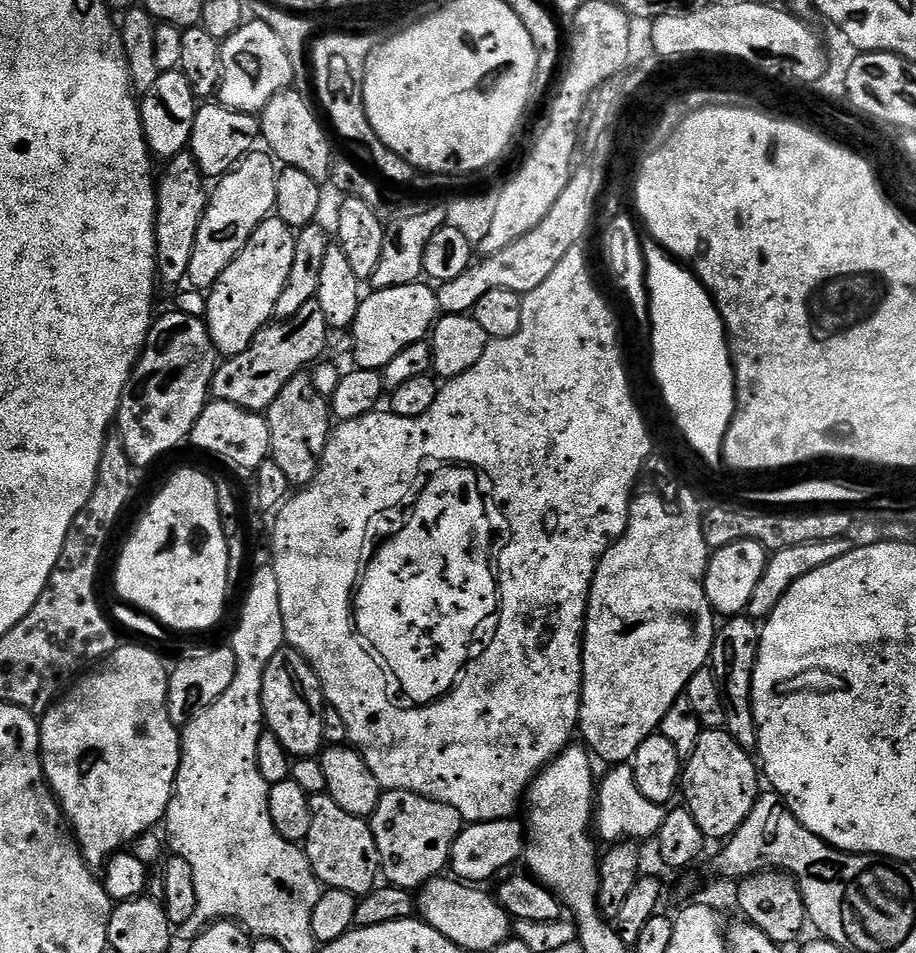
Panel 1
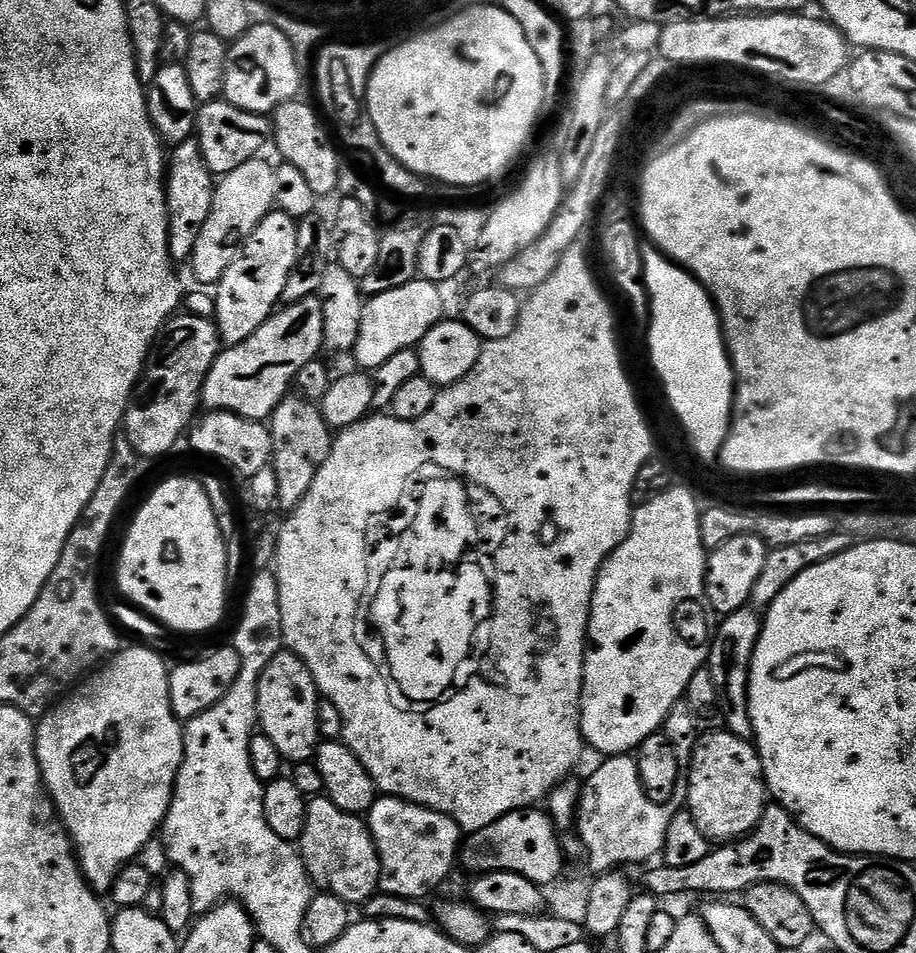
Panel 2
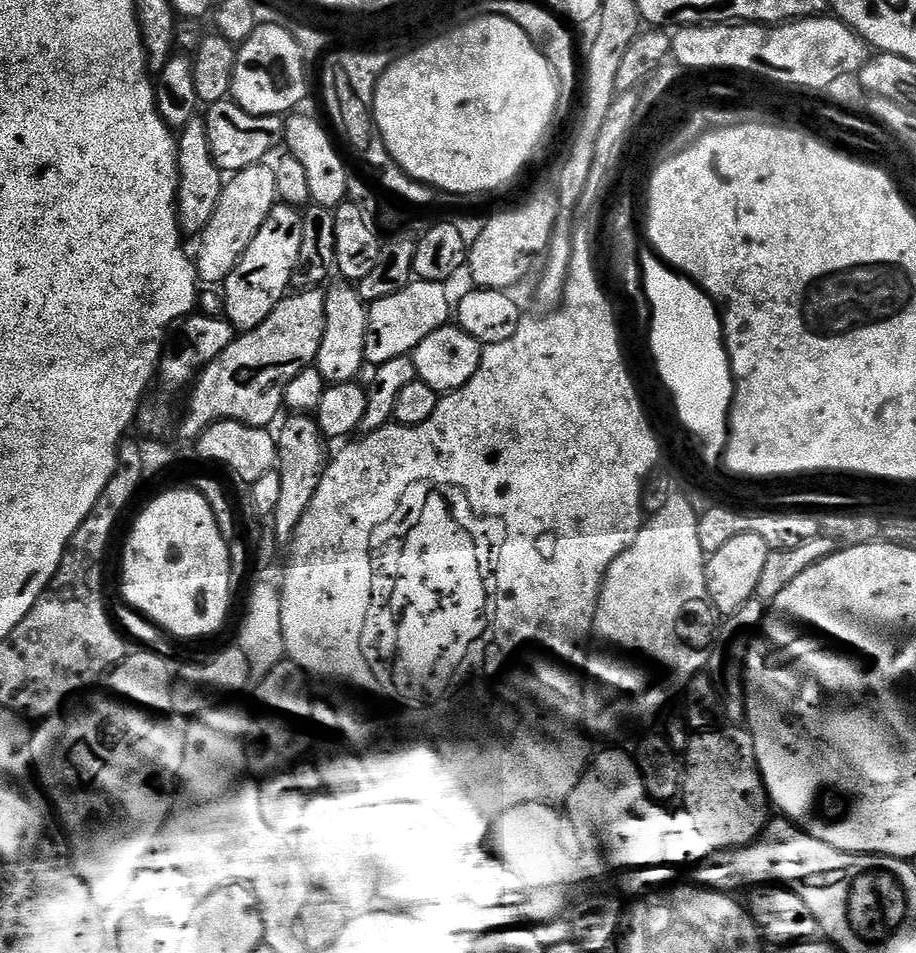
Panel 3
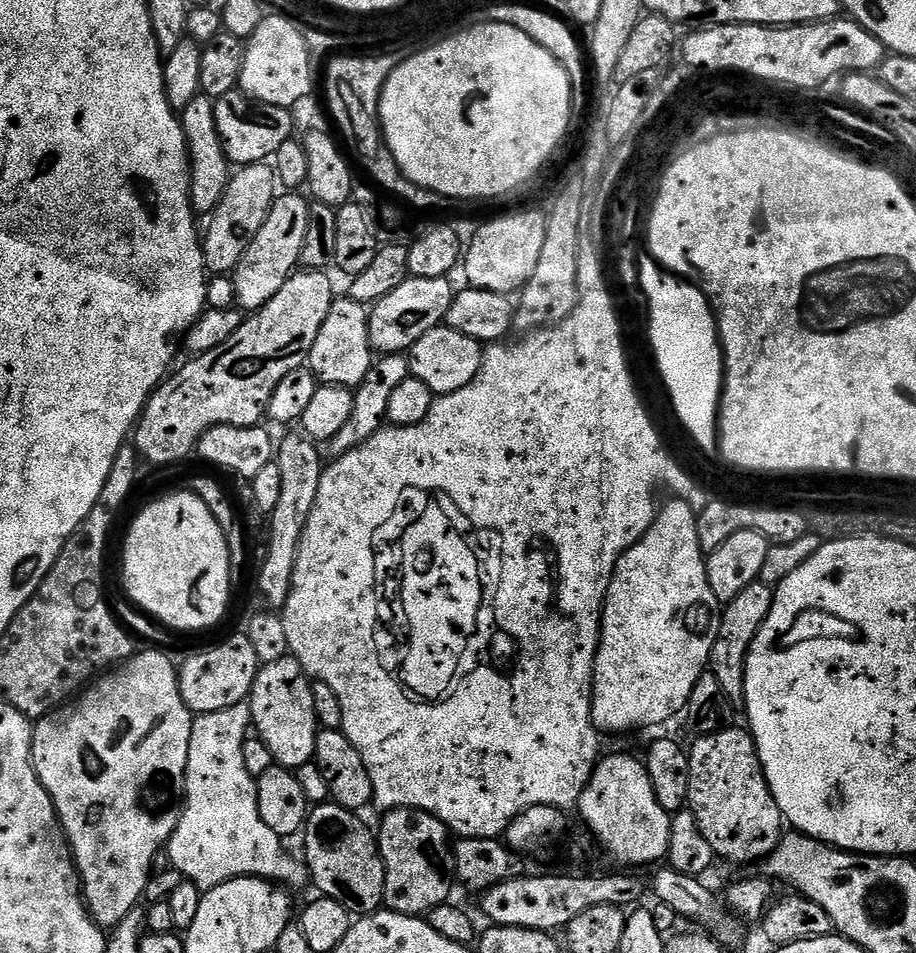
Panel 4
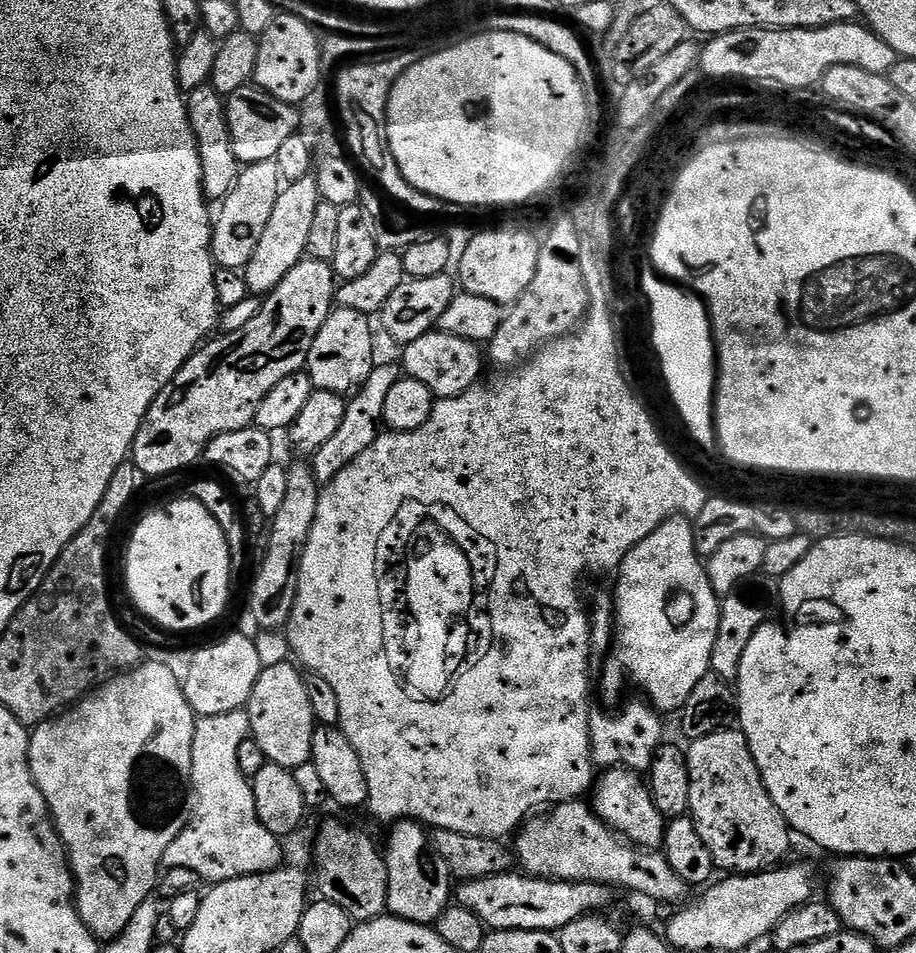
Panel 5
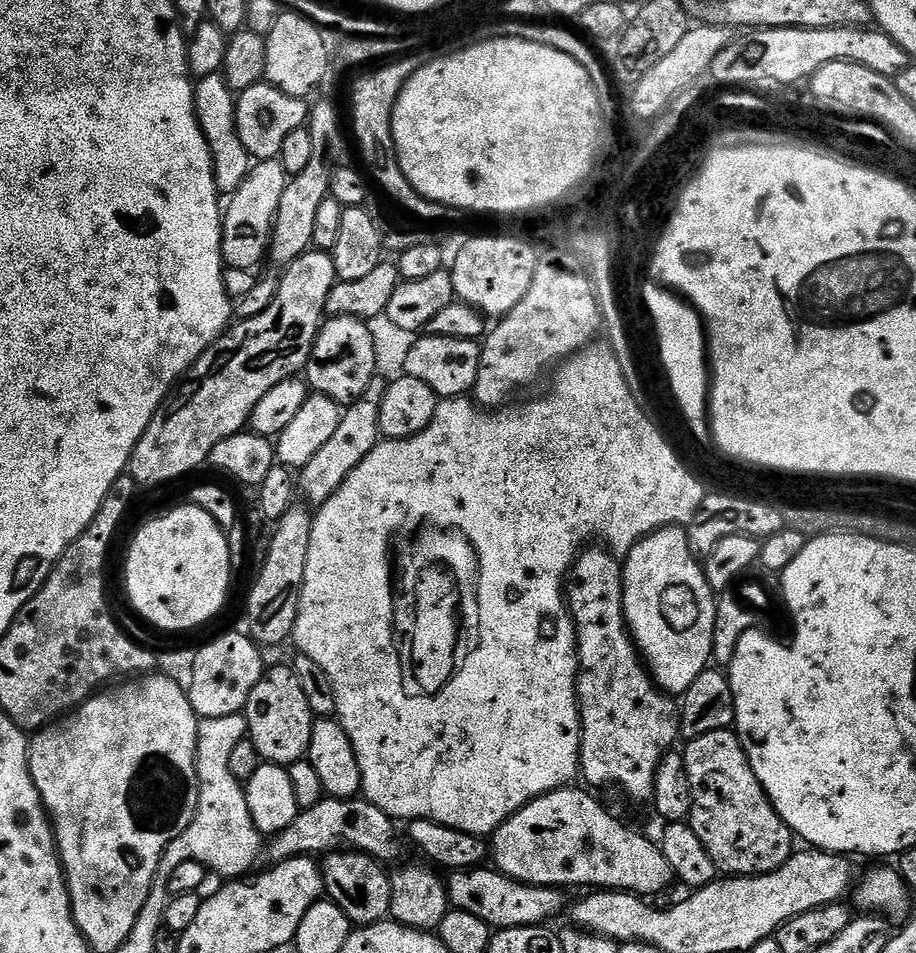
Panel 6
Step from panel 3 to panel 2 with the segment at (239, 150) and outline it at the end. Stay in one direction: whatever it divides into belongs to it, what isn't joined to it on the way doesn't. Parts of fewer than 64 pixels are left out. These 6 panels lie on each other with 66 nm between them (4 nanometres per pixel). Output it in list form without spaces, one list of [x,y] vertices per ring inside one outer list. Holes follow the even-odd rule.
[[[223,98],[199,105],[194,138],[202,146],[206,166],[210,166],[213,176],[217,178],[230,174],[230,170],[238,170],[242,162],[257,159],[267,144],[269,147],[271,136],[272,122],[268,116],[247,112]]]

